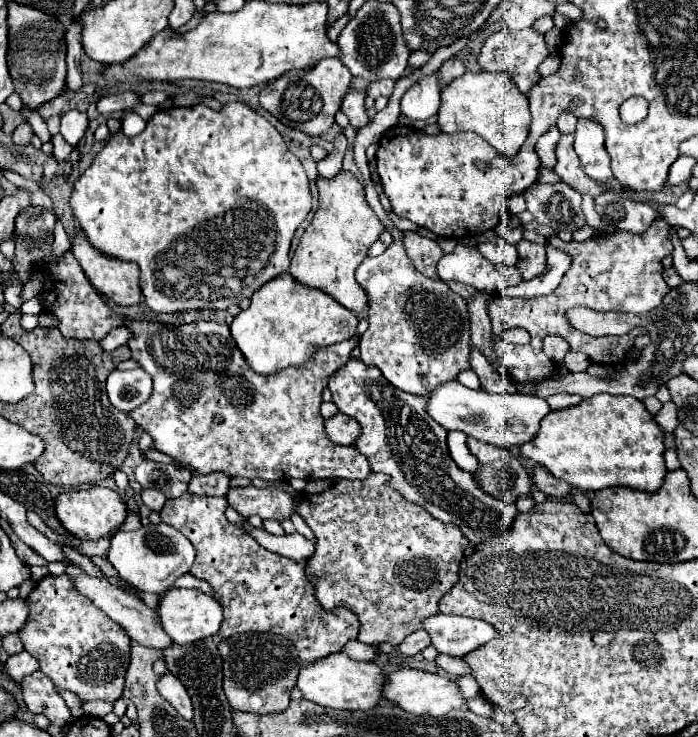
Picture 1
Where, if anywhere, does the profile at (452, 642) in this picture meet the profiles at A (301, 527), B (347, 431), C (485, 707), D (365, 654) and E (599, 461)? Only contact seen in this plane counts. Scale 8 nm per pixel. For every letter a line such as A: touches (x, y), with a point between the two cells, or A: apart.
A: apart
B: apart
C: apart
D: apart
E: apart

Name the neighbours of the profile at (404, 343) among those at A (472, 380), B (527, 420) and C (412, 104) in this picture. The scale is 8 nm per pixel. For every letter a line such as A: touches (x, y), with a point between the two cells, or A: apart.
A: touches (460, 371)
B: touches (439, 384)
C: touches (410, 87)

